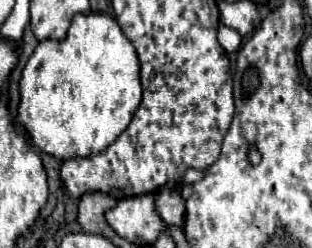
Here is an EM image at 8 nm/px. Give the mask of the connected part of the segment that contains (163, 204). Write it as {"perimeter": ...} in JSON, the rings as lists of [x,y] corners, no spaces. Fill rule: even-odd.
{"perimeter":[[[157,192],[157,214],[167,226],[183,226],[185,222],[185,200],[175,192]]]}

